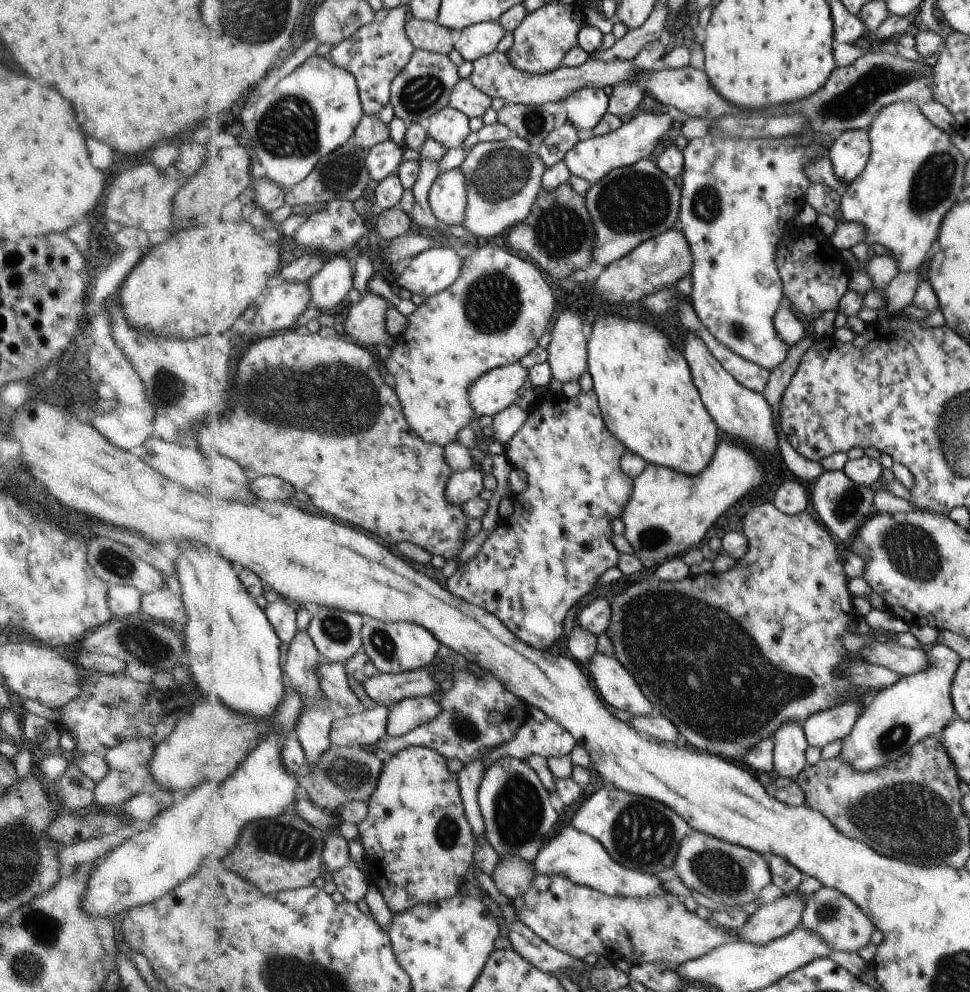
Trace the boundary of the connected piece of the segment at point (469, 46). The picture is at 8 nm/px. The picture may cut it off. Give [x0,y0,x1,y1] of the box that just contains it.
[456,22,506,62]

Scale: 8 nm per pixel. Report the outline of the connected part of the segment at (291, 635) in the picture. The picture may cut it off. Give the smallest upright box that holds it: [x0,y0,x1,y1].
[265,597,299,642]

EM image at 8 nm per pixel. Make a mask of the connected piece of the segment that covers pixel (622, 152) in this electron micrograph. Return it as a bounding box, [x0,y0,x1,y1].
[564,111,672,185]

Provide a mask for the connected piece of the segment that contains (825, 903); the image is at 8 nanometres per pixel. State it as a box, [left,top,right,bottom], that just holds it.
[801,887,875,953]

